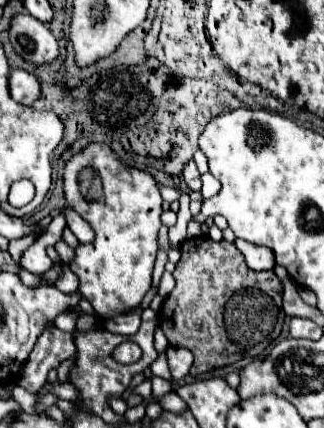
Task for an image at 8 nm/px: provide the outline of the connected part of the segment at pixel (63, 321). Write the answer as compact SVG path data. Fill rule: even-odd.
M76 310L74 314L60 314L60 316L54 320L54 326L58 326L62 331L70 332L70 330L74 330L74 322L76 322L78 314L80 314L80 310Z

